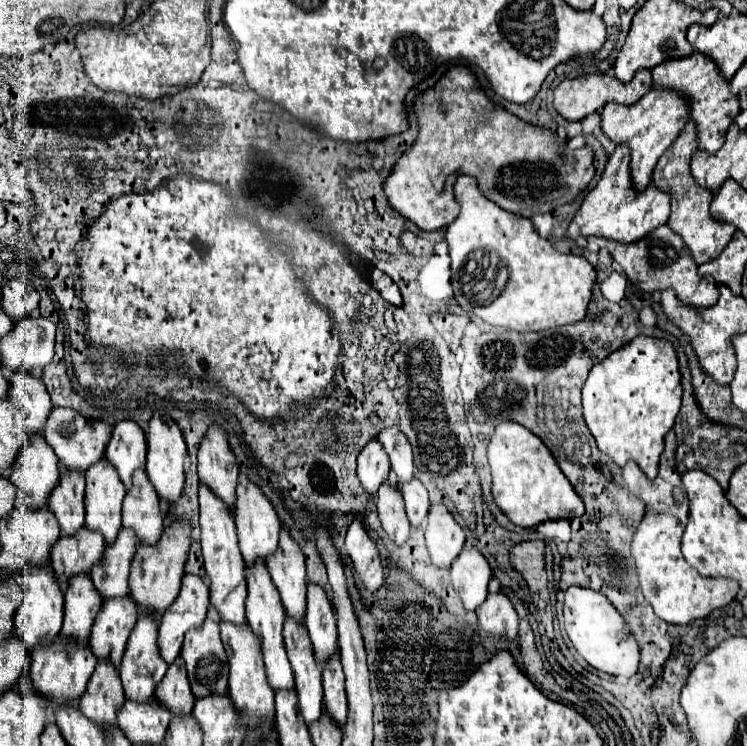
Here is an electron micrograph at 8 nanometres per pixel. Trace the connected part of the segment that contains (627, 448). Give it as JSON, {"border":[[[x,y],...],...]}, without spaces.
{"border":[[[638,335],[592,367],[584,389],[584,421],[598,447],[620,467],[634,459],[654,479],[664,451],[664,437],[674,427],[682,401],[678,357],[670,341]]]}

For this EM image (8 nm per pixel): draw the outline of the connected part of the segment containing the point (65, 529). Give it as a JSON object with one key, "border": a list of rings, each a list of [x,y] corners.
{"border":[[[64,469],[48,505],[60,523],[60,533],[74,535],[84,525],[84,473]]]}

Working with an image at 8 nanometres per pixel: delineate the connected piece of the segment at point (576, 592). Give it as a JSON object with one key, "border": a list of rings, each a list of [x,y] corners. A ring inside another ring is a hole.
{"border":[[[570,587],[566,591],[566,601],[564,601],[564,621],[566,621],[566,633],[574,643],[576,651],[592,667],[622,677],[632,677],[638,671],[640,645],[630,633],[630,627],[624,621],[624,617],[602,593],[584,587]]]}

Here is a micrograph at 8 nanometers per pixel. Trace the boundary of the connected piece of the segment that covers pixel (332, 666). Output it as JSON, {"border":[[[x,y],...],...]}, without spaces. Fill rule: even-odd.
{"border":[[[330,657],[322,665],[322,685],[324,685],[324,705],[328,713],[340,723],[340,727],[346,723],[348,717],[348,701],[344,691],[344,673],[340,657]]]}

